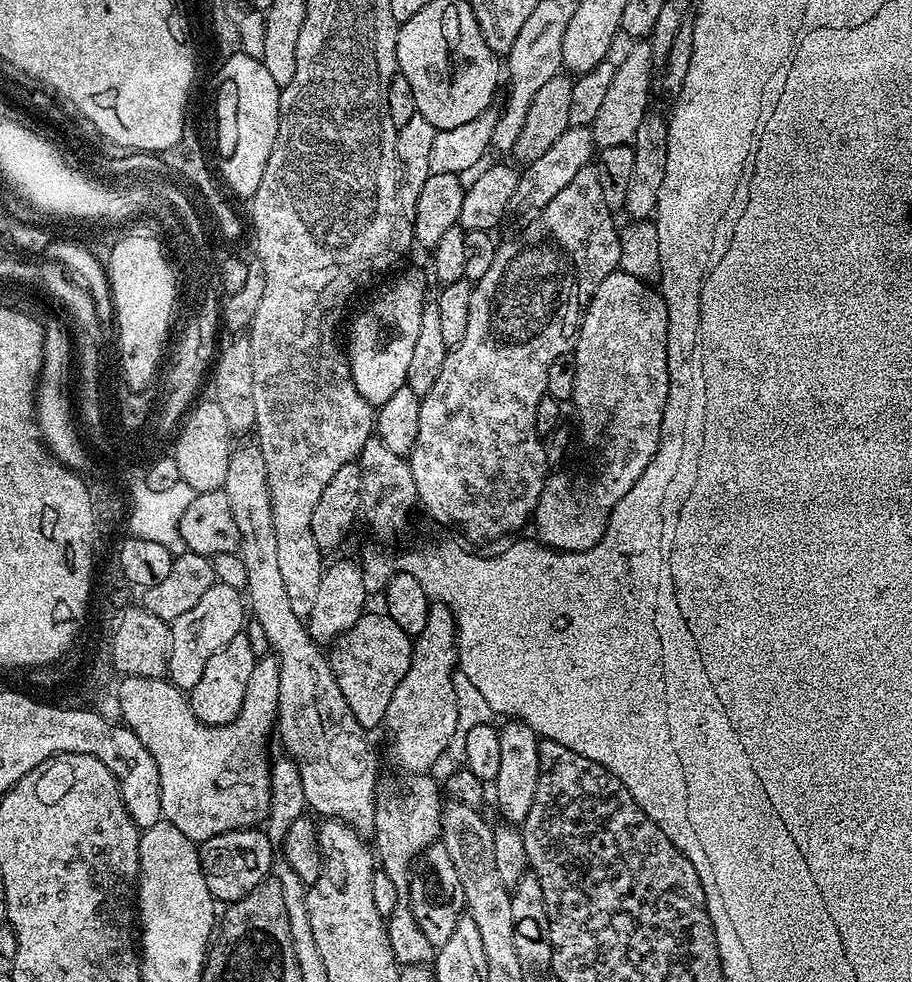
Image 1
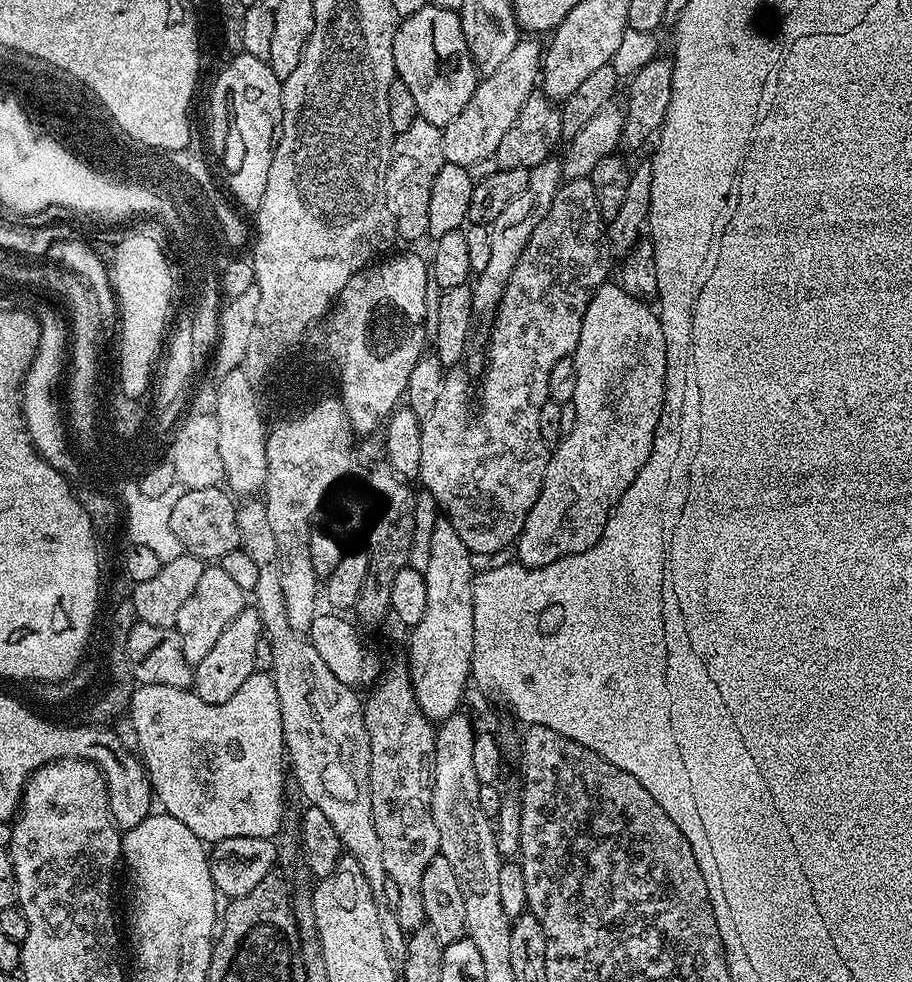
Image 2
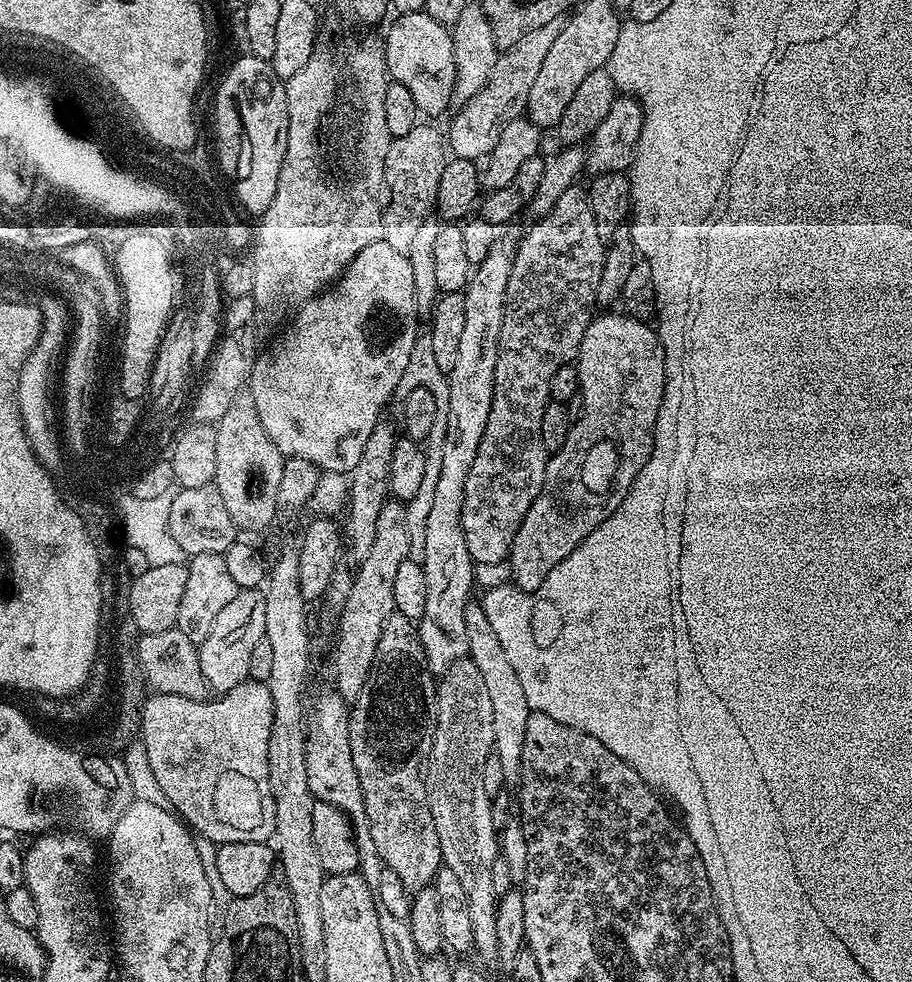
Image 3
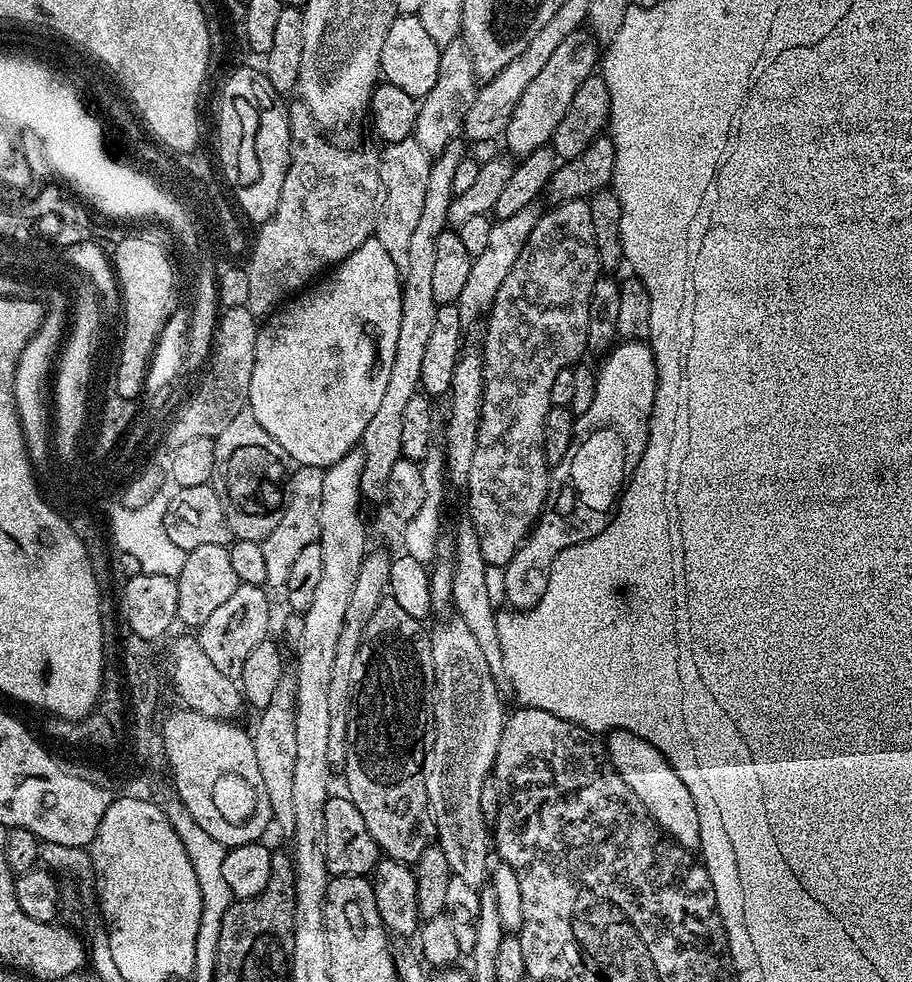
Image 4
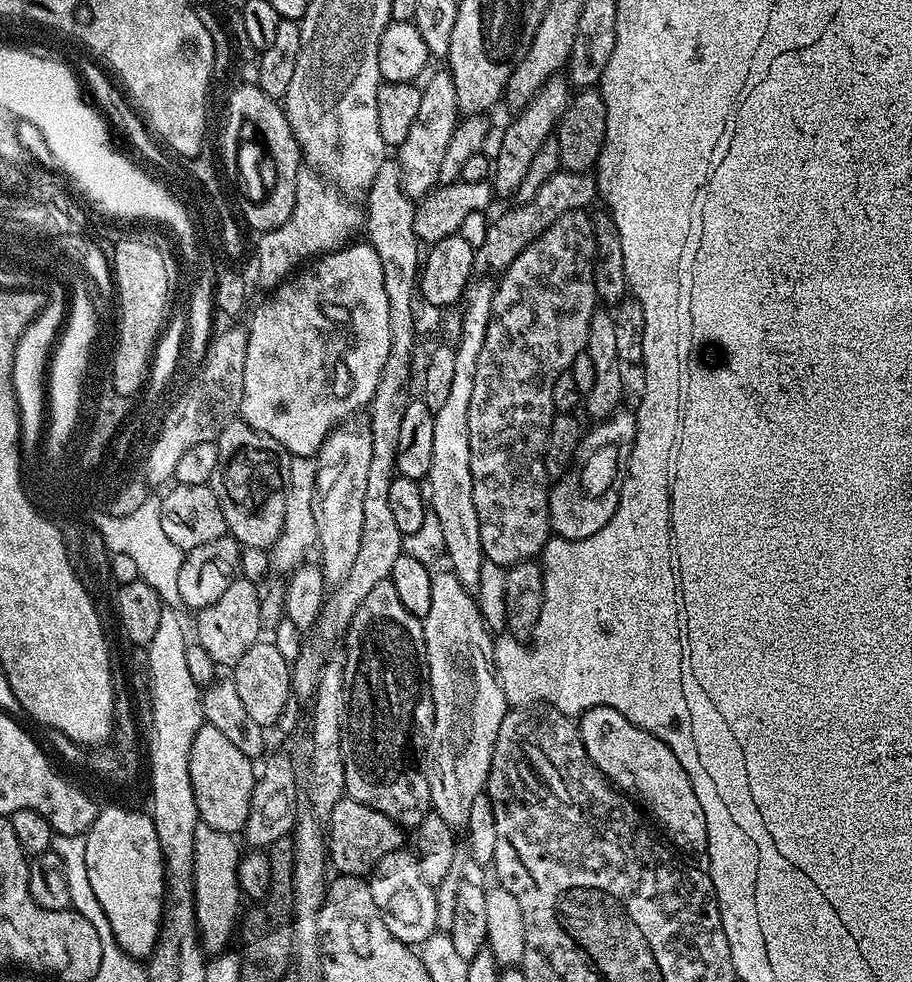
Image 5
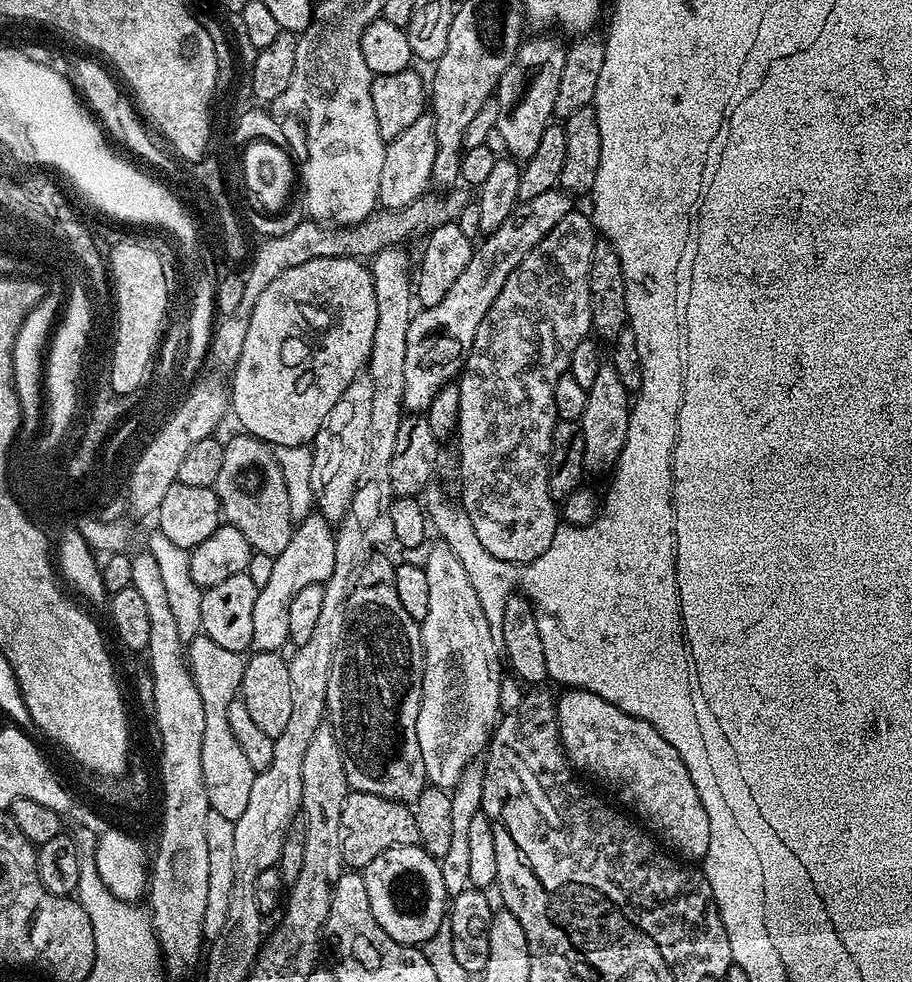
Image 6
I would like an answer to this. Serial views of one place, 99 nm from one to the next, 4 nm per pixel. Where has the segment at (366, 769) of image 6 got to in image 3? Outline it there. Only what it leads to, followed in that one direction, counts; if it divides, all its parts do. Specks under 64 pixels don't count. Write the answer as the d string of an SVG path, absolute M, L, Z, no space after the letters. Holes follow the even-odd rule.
M393 612L390 618L386 618L386 626L382 626L382 635L378 638L378 648L374 654L374 662L370 666L370 674L366 678L366 686L362 686L358 700L351 705L348 721L350 722L350 754L354 758L354 768L358 770L358 782L362 782L362 798L368 815L370 835L374 838L378 854L381 856L381 861L385 868L394 870L394 874L398 874L398 878L402 878L402 886L406 886L406 890L410 894L415 894L423 888L429 887L435 881L442 868L438 830L434 826L432 815L428 813L428 759L430 758L430 750L434 742L434 730L436 729L437 687L438 684L434 679L434 673L428 668L428 663L424 657L419 627L413 620L403 616L401 612Z

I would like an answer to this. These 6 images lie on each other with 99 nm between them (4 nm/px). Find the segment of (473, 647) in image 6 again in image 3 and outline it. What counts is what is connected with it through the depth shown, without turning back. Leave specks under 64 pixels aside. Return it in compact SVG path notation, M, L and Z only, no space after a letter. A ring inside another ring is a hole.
M470 658L455 660L439 677L436 689L436 729L428 759L428 813L438 830L443 867L462 882L462 890L468 899L470 922L474 925L472 947L475 955L493 965L498 961L498 929L494 922L498 896L491 875L498 854L498 824L492 821L493 797L488 796L486 786L482 786L482 766L486 766L486 758L493 755L494 746L493 707L482 672Z

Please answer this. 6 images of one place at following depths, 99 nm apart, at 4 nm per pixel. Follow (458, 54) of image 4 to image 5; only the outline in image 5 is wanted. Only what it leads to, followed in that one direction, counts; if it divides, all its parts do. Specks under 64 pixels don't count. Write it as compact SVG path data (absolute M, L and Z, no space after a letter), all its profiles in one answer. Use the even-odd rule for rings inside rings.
M446 70L434 73L429 78L428 85L423 85L422 106L418 106L418 118L414 118L414 126L410 126L410 134L406 134L406 142L398 146L400 181L408 196L423 198L437 187L446 145L450 142L450 134L454 134L460 115L458 94L454 94L454 78Z

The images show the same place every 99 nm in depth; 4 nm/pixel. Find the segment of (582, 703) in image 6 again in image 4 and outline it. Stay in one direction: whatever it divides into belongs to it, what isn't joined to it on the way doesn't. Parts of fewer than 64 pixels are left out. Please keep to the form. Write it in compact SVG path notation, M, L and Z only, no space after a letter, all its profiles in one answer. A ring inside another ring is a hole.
M613 730L606 736L608 761L618 770L622 782L630 786L638 794L642 806L658 822L658 826L678 846L687 852L695 853L700 847L700 831L698 830L698 813L686 784L678 778L674 766L650 744L633 735L632 732Z

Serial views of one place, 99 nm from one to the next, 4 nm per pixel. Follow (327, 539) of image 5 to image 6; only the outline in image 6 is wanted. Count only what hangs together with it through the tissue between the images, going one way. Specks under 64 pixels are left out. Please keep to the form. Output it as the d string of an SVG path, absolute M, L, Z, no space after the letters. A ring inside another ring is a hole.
M367 374L357 376L350 382L350 386L346 386L346 390L342 392L342 398L338 398L338 402L334 402L334 410L330 410L330 414L326 414L316 439L310 445L314 458L314 470L310 470L312 498L319 515L326 517L330 522L343 520L346 510L354 498L358 474L362 474L362 462L366 462L366 434L370 427L370 410L373 399L372 379Z

